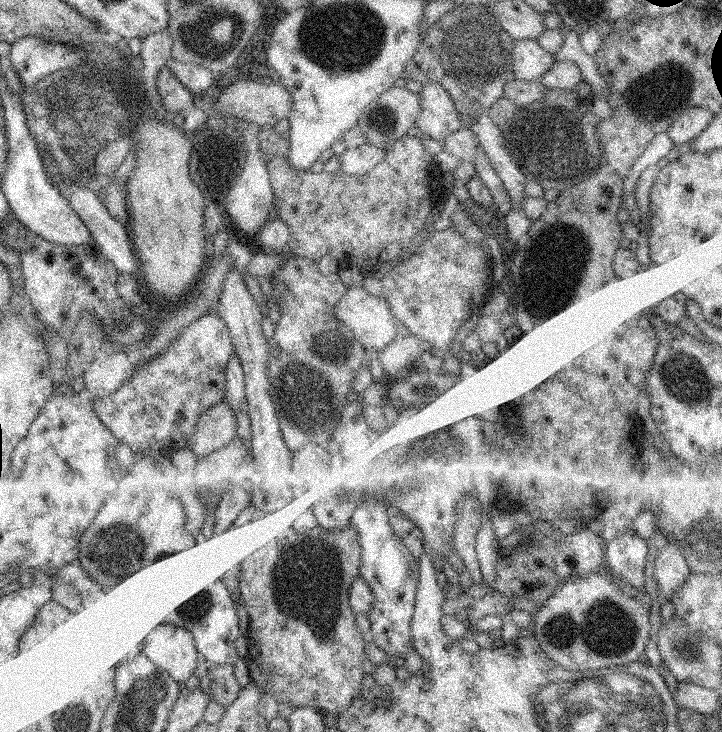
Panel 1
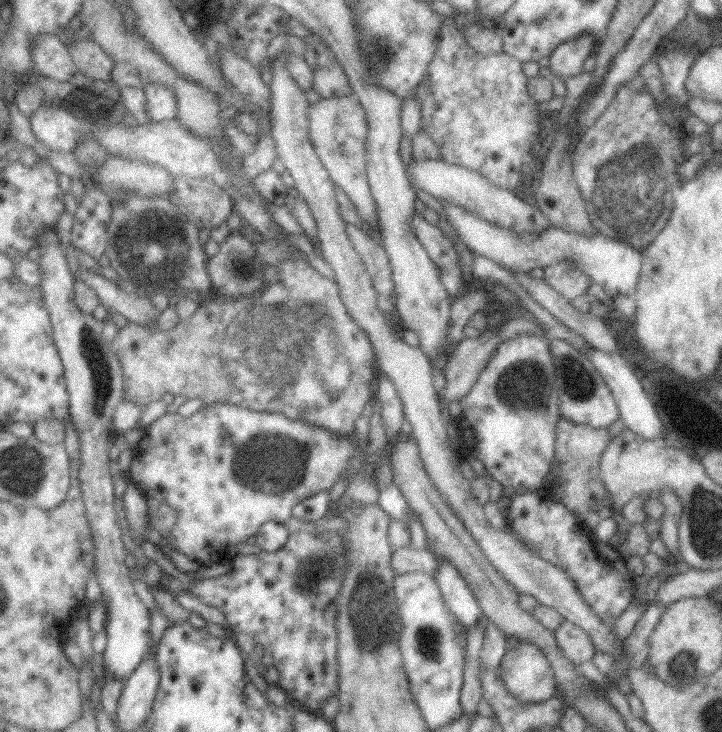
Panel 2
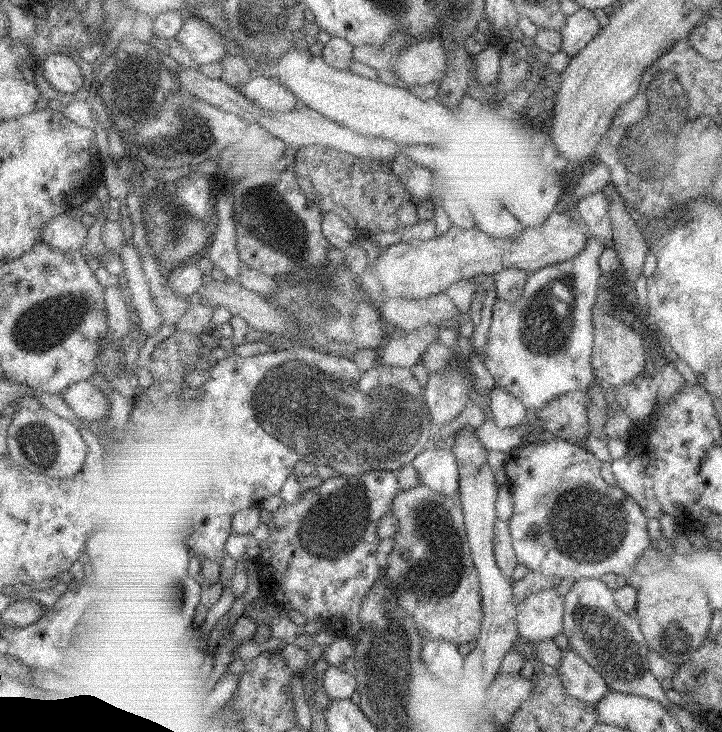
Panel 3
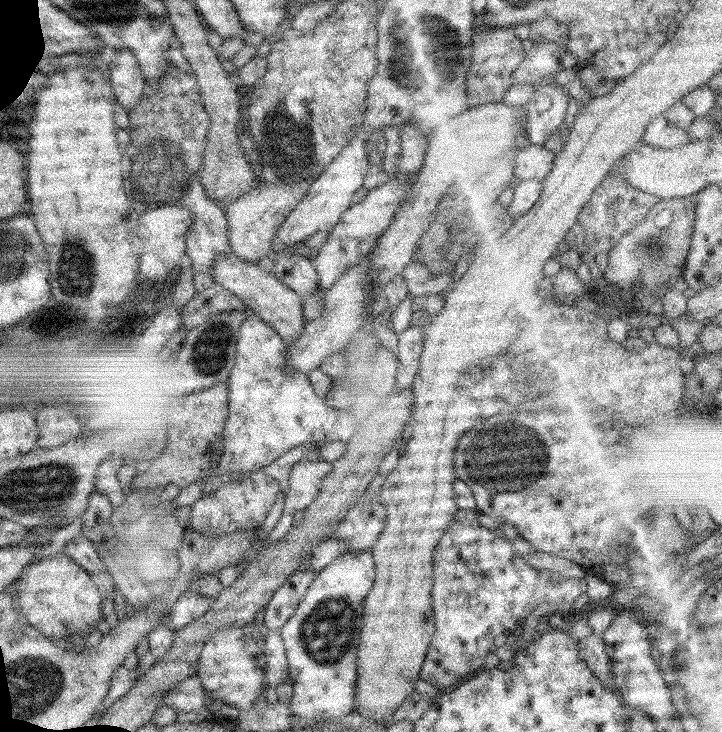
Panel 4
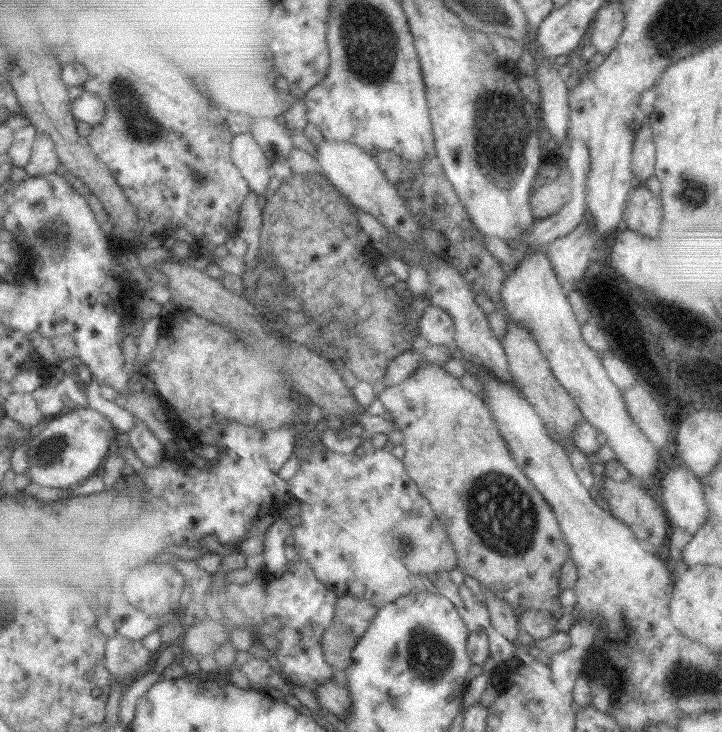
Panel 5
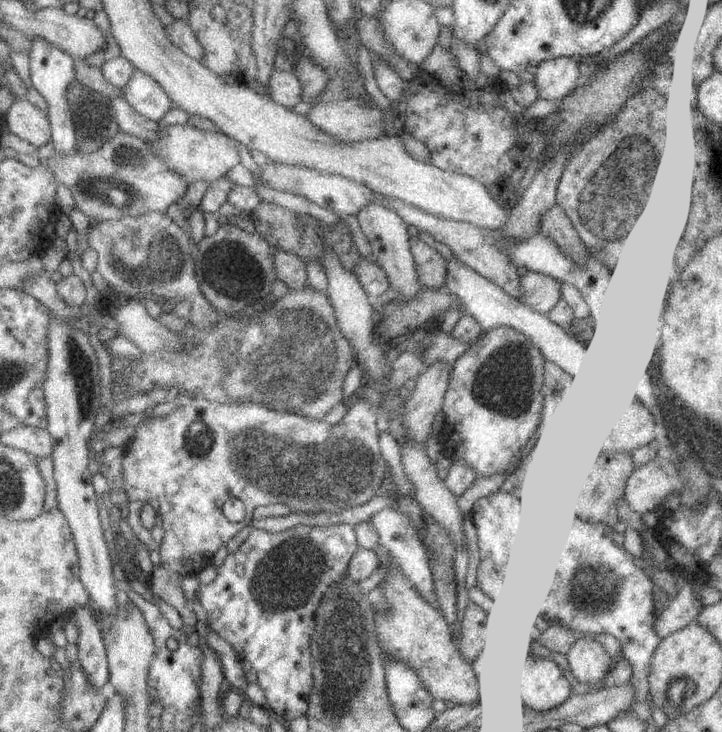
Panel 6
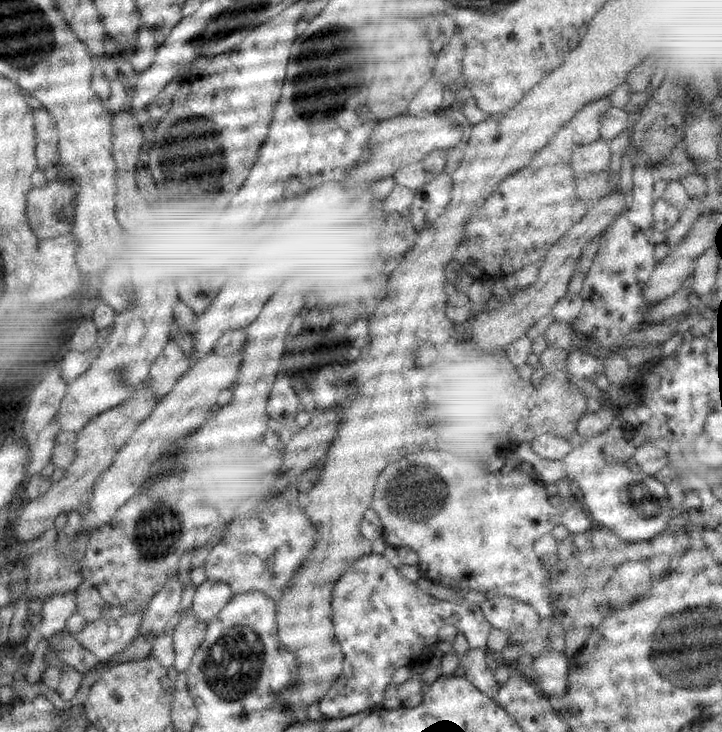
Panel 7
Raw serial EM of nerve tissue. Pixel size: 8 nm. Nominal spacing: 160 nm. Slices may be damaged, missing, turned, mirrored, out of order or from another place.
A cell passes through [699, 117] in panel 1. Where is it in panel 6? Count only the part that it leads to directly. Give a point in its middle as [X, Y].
[24, 119]

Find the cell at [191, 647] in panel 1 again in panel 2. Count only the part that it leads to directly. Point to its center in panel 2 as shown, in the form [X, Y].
[524, 671]

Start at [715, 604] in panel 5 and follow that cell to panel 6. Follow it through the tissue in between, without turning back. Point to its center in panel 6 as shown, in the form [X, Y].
[686, 666]

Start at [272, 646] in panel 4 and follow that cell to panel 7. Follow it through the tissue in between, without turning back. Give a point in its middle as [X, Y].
[184, 713]

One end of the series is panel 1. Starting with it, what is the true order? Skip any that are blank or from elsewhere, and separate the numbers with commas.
1, 3, 6, 2, 4, 7, 5

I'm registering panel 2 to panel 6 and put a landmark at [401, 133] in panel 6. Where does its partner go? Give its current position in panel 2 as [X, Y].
[422, 129]

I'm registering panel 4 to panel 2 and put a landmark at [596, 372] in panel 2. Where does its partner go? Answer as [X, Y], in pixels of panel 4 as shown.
[181, 346]

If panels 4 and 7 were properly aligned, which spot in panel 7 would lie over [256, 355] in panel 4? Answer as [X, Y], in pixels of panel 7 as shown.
[160, 387]

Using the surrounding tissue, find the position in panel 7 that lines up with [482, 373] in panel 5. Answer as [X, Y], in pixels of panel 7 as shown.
[189, 394]

